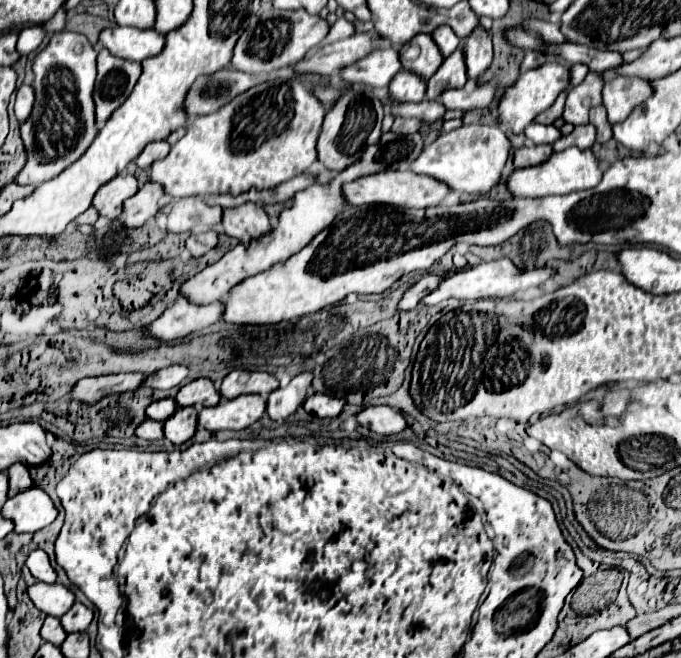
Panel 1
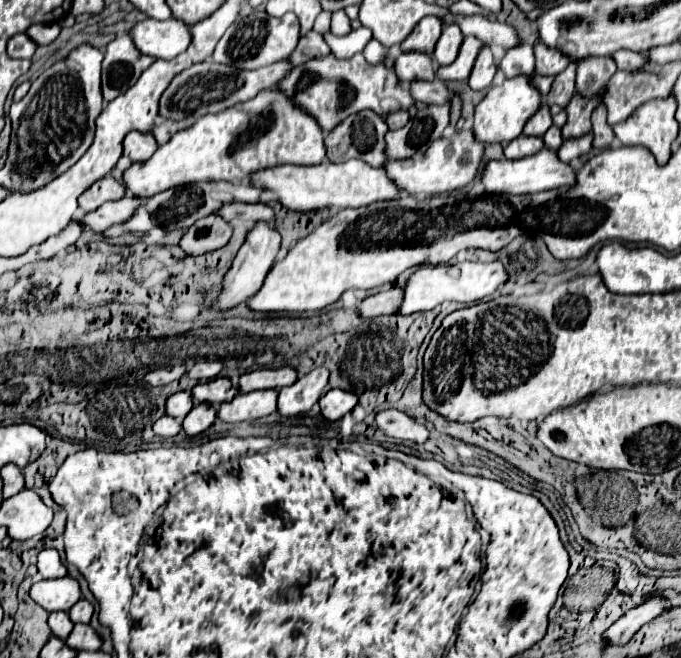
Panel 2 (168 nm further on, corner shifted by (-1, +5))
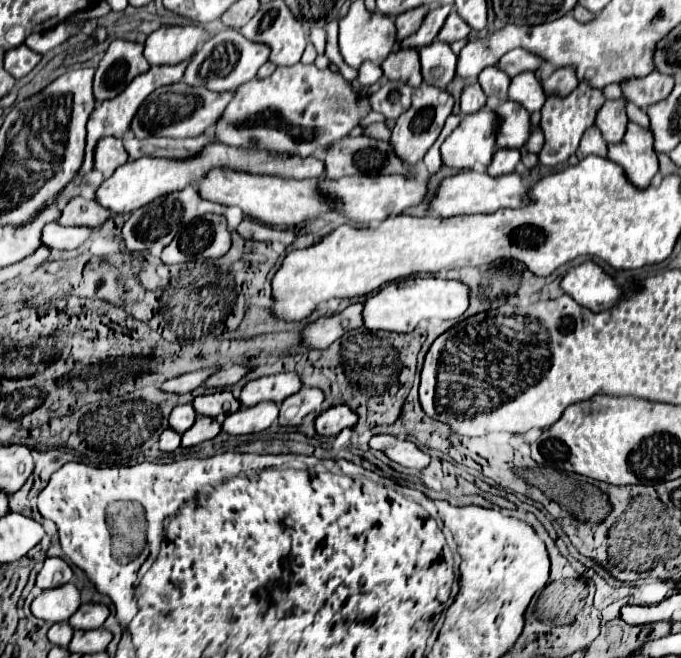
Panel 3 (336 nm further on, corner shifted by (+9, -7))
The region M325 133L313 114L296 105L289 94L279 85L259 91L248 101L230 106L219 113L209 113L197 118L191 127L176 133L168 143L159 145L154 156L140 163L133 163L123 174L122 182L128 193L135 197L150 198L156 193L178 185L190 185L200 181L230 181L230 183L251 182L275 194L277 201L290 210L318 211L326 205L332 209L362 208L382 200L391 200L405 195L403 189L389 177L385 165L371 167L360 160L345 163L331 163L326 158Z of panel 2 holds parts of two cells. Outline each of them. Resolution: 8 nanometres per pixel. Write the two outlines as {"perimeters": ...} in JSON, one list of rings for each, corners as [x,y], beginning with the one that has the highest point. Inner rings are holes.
{"perimeters":[[[[279,85],[259,91],[248,101],[219,113],[197,118],[191,127],[176,133],[168,143],[159,145],[154,156],[133,163],[122,182],[135,197],[150,198],[178,185],[200,181],[251,182],[251,176],[278,165],[314,165],[326,158],[325,133],[313,114],[296,105]]],[[[325,158],[314,165],[278,165],[264,169],[251,176],[251,183],[263,187],[275,194],[277,201],[290,210],[309,212],[318,211],[326,205],[334,205],[332,209],[362,208],[382,200],[391,200],[405,195],[403,189],[389,177],[385,165],[371,167],[360,160],[349,160],[345,163],[331,163]]]]}

